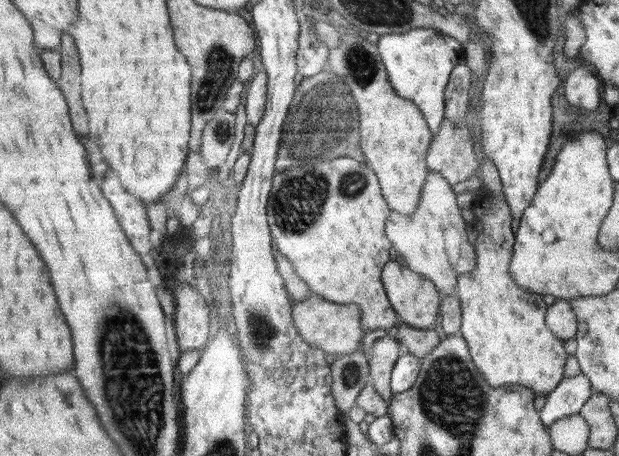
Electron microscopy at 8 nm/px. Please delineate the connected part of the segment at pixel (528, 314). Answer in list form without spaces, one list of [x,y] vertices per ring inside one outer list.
[[[502,194],[484,196],[480,216],[477,216],[480,232],[476,236],[473,249],[476,255],[474,270],[462,272],[456,277],[455,292],[460,307],[460,337],[466,347],[478,372],[484,376],[486,384],[492,388],[505,385],[519,385],[530,389],[535,395],[547,394],[554,389],[563,378],[566,353],[563,342],[554,338],[544,326],[544,312],[547,306],[542,301],[542,295],[526,292],[518,288],[509,273],[509,260],[512,254],[514,235],[510,229],[511,216],[507,202]]]

